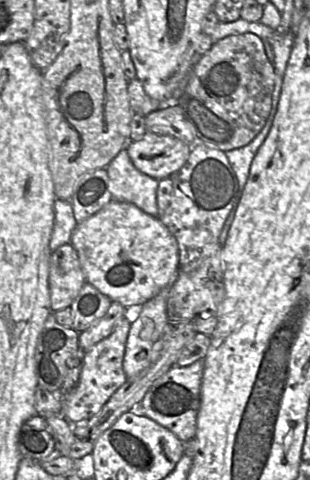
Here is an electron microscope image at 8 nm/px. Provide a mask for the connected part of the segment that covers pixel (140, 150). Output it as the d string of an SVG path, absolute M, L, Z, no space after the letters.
M145 133L141 139L129 142L126 149L139 171L161 180L187 162L192 146L172 136Z

